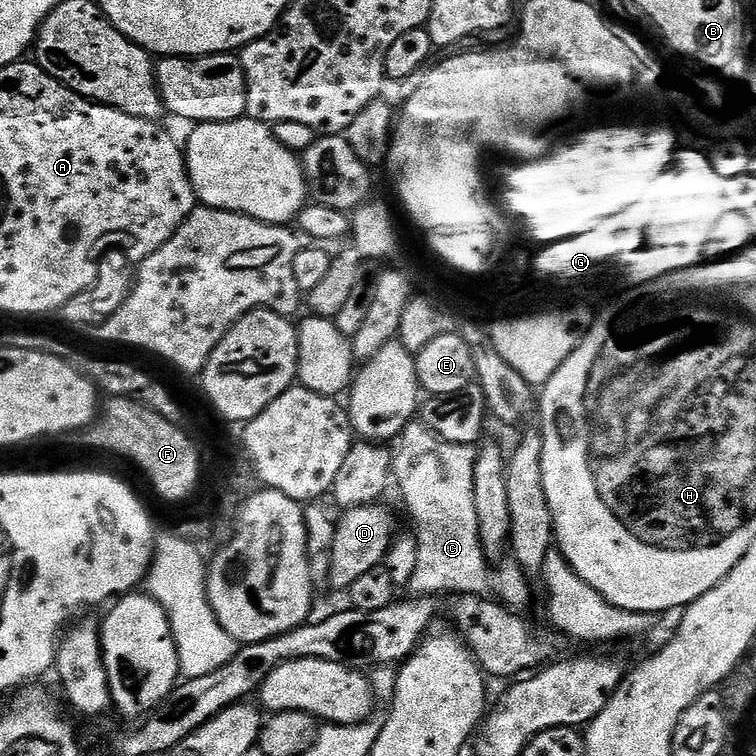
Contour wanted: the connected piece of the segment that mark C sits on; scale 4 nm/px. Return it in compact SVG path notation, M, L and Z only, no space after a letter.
M413 422L406 425L403 430L400 431L400 435L396 437L394 441L394 451L392 452L392 475L394 477L394 484L400 487L400 492L404 495L404 504L408 507L408 512L412 515L412 520L416 523L414 535L416 537L416 545L418 546L418 566L414 570L414 578L410 578L407 591L411 593L413 597L418 596L431 596L433 598L439 597L439 592L452 592L451 594L459 594L461 596L488 596L491 594L499 603L513 609L524 610L528 604L528 580L529 577L522 571L522 569L516 567L515 563L504 562L499 565L500 568L497 572L491 572L489 561L484 559L484 551L480 545L480 539L478 538L478 517L474 511L474 462L476 461L477 449L471 444L451 444L445 440L438 439L437 436L424 424L419 422Z

